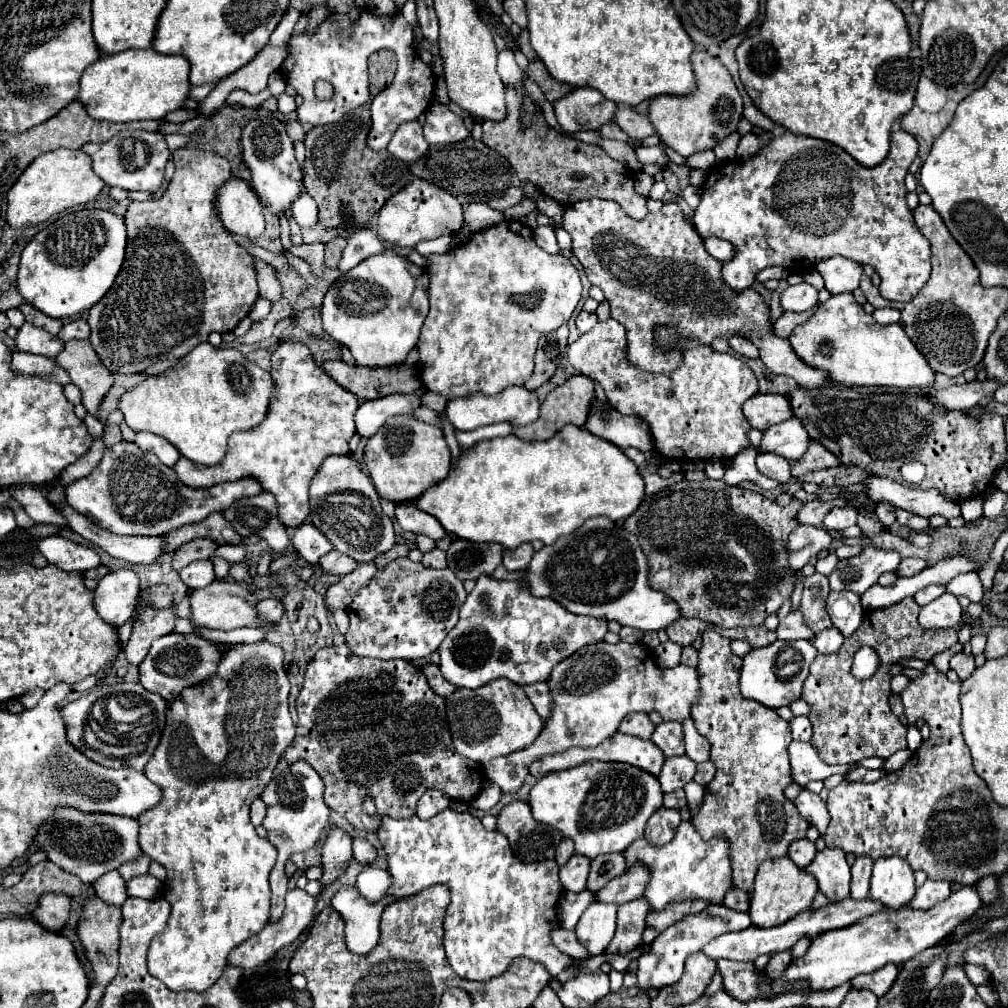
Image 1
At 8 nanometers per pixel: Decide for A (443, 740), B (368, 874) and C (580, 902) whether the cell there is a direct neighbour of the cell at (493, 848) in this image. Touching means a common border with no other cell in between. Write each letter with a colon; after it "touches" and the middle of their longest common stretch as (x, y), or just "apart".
A: touches (397, 816)
B: touches (390, 880)
C: touches (557, 908)

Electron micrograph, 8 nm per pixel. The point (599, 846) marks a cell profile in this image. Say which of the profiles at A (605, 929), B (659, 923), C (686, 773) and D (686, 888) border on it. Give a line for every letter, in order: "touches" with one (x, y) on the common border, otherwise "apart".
A: apart
B: apart
C: touches (659, 785)
D: touches (632, 842)

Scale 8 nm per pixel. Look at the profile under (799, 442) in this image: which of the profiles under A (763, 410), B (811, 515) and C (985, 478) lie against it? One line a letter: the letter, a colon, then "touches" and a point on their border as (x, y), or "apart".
A: touches (777, 423)
B: apart
C: touches (803, 426)

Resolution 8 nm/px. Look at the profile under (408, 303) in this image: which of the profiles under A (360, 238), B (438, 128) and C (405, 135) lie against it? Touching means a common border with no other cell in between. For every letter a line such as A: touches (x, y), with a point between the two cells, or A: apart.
A: touches (364, 259)
B: apart
C: apart

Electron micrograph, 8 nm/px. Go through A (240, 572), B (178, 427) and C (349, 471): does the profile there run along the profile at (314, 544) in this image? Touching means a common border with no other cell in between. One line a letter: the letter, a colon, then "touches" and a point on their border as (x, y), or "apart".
A: apart
B: apart
C: touches (321, 532)

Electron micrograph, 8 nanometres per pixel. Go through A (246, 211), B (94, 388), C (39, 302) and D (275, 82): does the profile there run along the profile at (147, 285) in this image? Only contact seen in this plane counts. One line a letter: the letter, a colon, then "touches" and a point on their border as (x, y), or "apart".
A: touches (215, 211)
B: touches (99, 357)
C: touches (118, 272)
D: apart

